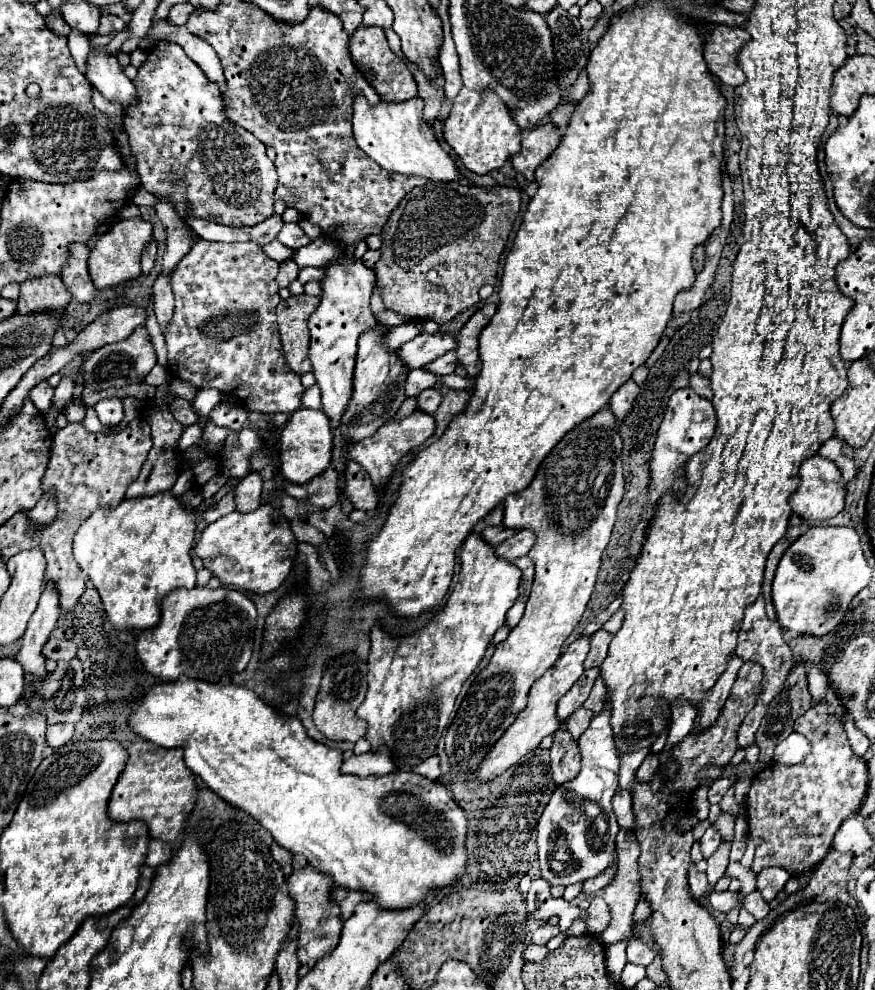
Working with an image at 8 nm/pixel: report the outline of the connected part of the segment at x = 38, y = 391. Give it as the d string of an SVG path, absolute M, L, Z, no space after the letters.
M45 380L43 384L37 384L37 388L33 388L33 390L31 390L31 396L29 396L29 400L31 400L41 412L47 412L47 410L49 410L51 398L53 398L53 388L49 386L47 380Z

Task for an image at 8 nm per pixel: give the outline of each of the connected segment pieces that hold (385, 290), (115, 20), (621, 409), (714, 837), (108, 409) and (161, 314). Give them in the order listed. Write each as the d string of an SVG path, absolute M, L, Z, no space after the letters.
M427 182L413 188L393 210L381 232L383 244L381 258L375 264L375 276L385 308L403 316L445 324L463 310L475 306L479 302L479 288L497 282L501 254L507 246L519 204L519 190L505 186L479 188L469 182Z
M103 12L101 14L101 26L97 28L97 34L117 34L123 30L123 26L125 26L125 22L119 16Z
M627 380L613 396L611 396L611 410L615 414L615 418L619 422L623 422L631 410L633 410L633 404L635 404L635 398L639 394L639 386L633 382L633 380Z
M709 826L707 830L705 830L705 834L703 834L703 838L701 838L701 852L703 852L703 856L705 858L709 858L715 850L717 850L717 846L721 844L721 834L713 828L713 826Z
M119 398L99 400L93 408L103 426L117 426L123 420L123 402Z
M167 272L167 276L159 276L157 282L153 284L153 310L157 316L157 322L161 326L161 330L165 330L165 326L171 322L173 316L173 290L171 290L171 272Z

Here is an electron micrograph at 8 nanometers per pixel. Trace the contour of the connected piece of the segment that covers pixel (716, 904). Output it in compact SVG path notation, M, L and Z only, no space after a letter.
M713 892L709 894L709 904L713 910L717 912L729 912L733 908L741 908L743 906L743 898L739 898L739 894L735 892Z

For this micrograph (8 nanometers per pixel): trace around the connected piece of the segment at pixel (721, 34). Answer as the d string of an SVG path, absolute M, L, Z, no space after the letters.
M713 24L709 26L709 36L705 38L705 60L711 72L727 86L741 86L745 74L737 64L737 52L751 40L749 32L743 28Z

